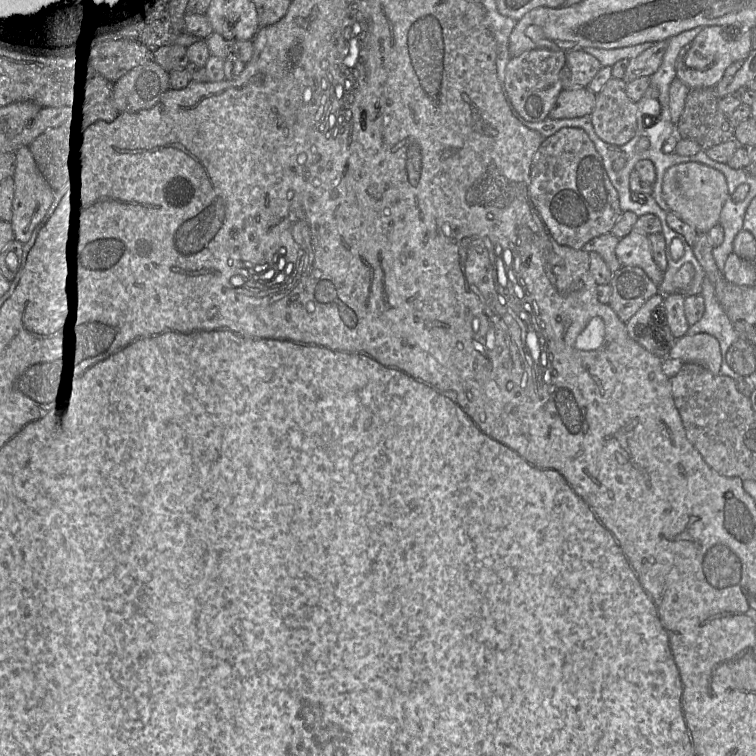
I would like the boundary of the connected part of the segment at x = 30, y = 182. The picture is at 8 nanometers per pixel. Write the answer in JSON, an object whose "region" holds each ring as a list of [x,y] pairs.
{"region":[[[28,146],[15,151],[16,167],[12,177],[14,181],[14,198],[12,203],[11,226],[15,240],[25,244],[33,231],[44,219],[53,203],[53,191],[38,168]]]}

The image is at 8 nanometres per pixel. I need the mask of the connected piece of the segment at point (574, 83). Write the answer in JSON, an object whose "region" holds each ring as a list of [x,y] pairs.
{"region":[[[583,50],[566,52],[565,65],[561,70],[562,87],[587,87],[601,67],[598,59]]]}

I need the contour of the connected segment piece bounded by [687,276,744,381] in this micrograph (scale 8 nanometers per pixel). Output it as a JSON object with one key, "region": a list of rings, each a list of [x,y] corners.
{"region":[[[706,276],[703,280],[701,295],[704,298],[705,312],[698,322],[689,327],[687,334],[707,333],[714,336],[719,341],[721,349],[721,374],[727,375],[735,381],[744,379],[743,376],[733,371],[726,361],[729,347],[740,336],[716,297],[715,285]]]}

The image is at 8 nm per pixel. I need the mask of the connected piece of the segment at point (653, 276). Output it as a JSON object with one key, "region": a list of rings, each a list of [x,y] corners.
{"region":[[[632,229],[628,235],[619,239],[616,256],[622,266],[641,268],[656,285],[659,286],[663,281],[664,272],[658,268],[653,259],[647,235]]]}

